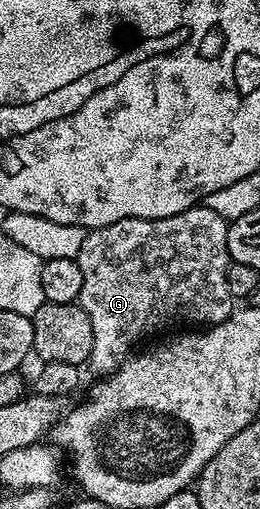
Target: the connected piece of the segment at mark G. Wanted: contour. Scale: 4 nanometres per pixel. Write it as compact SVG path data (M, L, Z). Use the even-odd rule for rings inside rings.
M204 203L179 215L159 219L128 217L107 227L88 230L76 261L79 271L83 271L79 304L83 311L87 311L87 319L91 319L91 331L95 331L88 364L93 365L95 372L101 373L97 375L112 373L138 348L136 345L144 337L159 332L169 317L173 321L190 321L193 327L218 325L229 318L235 308L235 299L227 287L227 271L231 264L227 251L228 230L229 221Z

